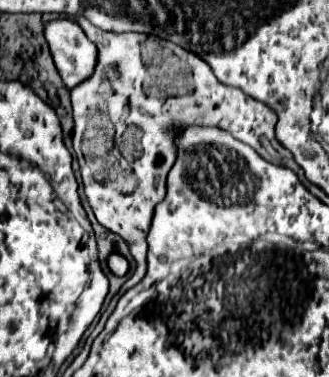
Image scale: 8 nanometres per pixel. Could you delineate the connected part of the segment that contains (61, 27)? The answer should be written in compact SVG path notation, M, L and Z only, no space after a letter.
M51 19L45 23L43 31L65 85L73 89L73 85L79 85L81 79L89 77L93 71L97 49L91 41L87 41L83 29L73 19Z

